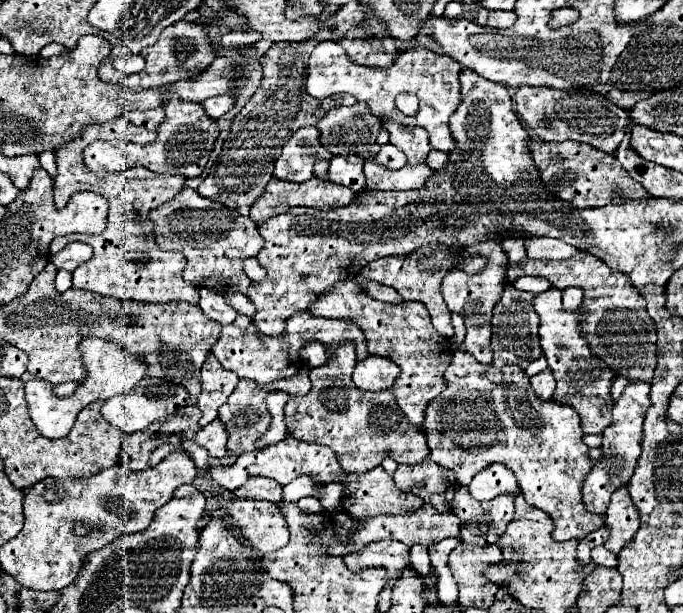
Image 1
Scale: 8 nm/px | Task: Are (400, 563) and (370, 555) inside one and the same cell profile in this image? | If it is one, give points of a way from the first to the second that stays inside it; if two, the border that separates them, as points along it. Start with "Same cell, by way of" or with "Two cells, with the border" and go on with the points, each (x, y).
Same cell, by way of (385, 557)

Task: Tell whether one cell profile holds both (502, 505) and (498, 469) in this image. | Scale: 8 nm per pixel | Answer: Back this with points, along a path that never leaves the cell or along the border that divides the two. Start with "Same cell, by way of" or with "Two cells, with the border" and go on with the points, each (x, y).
Two cells, with the border (467, 487), (471, 496), (480, 501), (492, 500), (502, 493), (513, 493), (516, 495)

